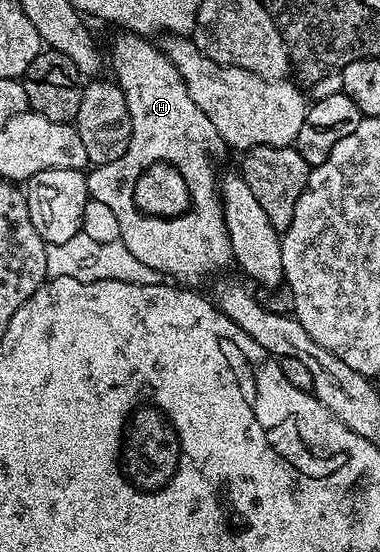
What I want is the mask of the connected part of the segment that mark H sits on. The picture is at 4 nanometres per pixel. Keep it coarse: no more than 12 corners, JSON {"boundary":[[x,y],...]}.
{"boundary":[[150,38],[111,47],[131,136],[86,172],[119,238],[195,289],[233,263],[213,121]]}

